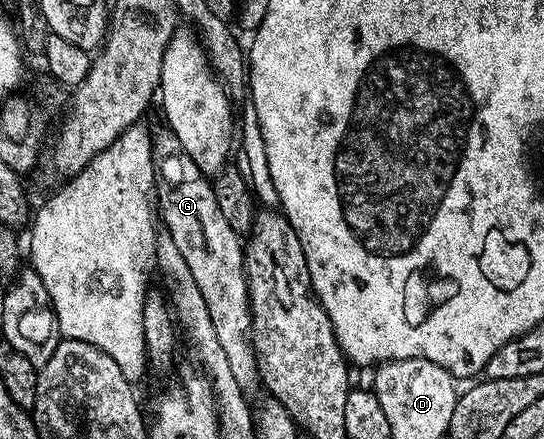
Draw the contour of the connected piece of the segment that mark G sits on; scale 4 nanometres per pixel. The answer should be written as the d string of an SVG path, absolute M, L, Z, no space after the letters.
M163 131L157 134L154 141L156 161L156 209L160 214L161 224L172 235L180 255L184 255L184 263L188 263L188 271L192 271L192 279L196 279L196 287L200 287L200 295L204 295L204 303L208 307L208 315L212 315L212 327L219 338L220 347L228 360L236 385L244 395L251 395L260 387L260 370L258 356L253 349L250 313L250 292L246 287L246 254L243 238L224 220L220 207L216 203L214 186L208 180L207 174L202 173L196 163L186 153L182 152L180 143L173 133Z

